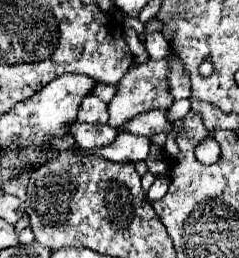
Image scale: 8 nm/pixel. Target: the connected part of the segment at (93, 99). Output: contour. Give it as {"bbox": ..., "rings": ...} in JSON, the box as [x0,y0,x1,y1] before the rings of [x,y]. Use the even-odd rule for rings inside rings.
{"bbox":[78,95,108,123],"rings":[[[86,95],[80,109],[78,109],[78,123],[106,123],[108,121],[108,109],[106,103],[100,101],[96,95]]]}

